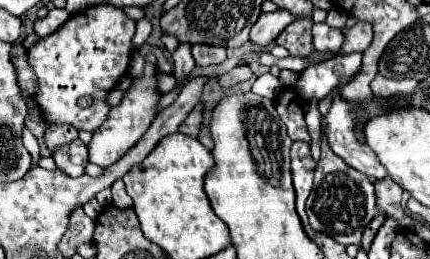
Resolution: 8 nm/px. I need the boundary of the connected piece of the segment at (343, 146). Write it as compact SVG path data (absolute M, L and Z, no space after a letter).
M341 95L333 97L333 107L329 109L329 113L323 117L323 121L327 123L327 141L333 149L333 153L337 153L341 159L345 159L345 163L349 163L355 169L361 169L367 177L375 177L375 179L383 179L387 175L385 167L379 163L377 155L371 151L371 147L361 145L355 135L353 135L353 115L349 113L349 105L343 101Z

